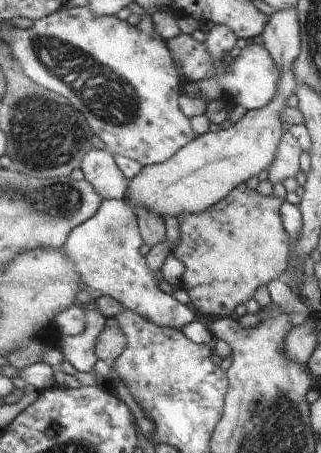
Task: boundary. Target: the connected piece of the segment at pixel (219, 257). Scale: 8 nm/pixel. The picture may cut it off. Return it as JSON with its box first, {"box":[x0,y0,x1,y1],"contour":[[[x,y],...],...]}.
{"box":[173,184,292,318],"contour":[[[240,184],[226,199],[209,210],[201,214],[181,214],[178,217],[181,242],[173,255],[185,266],[180,282],[190,297],[190,305],[198,313],[230,318],[234,307],[254,297],[256,287],[281,279],[289,266],[292,243],[289,233],[284,231],[280,217],[280,207],[284,205],[284,201],[284,198],[274,193],[262,196],[246,184]]]}

